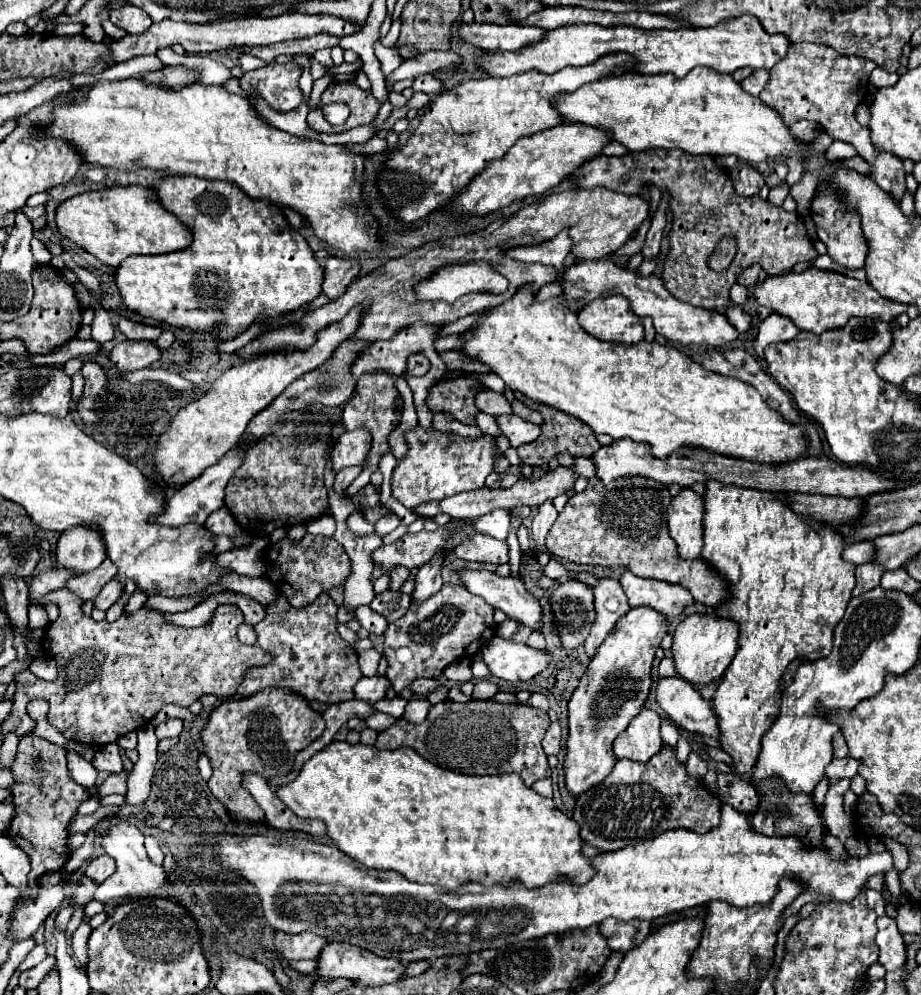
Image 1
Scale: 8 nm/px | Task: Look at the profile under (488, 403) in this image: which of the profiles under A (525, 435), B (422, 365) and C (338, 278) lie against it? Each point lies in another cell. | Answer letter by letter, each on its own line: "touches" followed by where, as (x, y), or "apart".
A: touches (504, 414)
B: apart
C: apart

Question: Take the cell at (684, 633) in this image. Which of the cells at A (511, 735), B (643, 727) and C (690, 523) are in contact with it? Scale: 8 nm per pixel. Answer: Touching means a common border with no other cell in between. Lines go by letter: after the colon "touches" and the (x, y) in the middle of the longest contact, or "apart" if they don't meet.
A: apart
B: apart
C: apart

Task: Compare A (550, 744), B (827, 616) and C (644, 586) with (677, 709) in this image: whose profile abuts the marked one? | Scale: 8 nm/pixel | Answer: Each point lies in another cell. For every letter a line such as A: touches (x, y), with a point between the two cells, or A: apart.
A: apart
B: touches (715, 719)
C: apart

